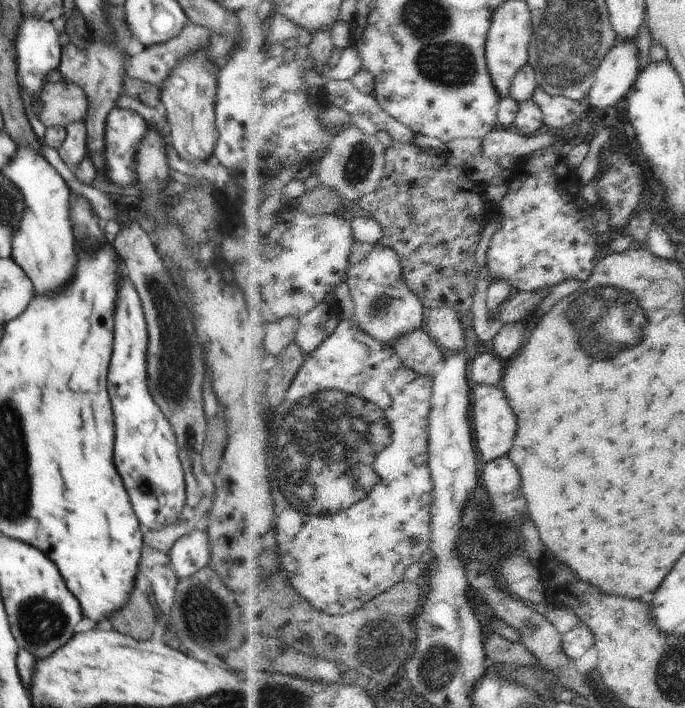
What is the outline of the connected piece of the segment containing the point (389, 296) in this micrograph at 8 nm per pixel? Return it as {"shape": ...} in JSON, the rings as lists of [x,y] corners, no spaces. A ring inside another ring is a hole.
{"shape":[[[378,243],[376,250],[364,262],[351,267],[345,284],[355,300],[356,311],[352,319],[383,343],[395,346],[404,335],[426,327],[425,303],[410,288],[401,256],[395,248]]]}

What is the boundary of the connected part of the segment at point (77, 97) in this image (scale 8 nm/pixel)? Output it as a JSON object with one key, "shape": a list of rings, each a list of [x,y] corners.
{"shape":[[[48,81],[43,93],[35,100],[38,120],[46,127],[66,127],[76,121],[84,121],[88,110],[85,92],[74,83]]]}

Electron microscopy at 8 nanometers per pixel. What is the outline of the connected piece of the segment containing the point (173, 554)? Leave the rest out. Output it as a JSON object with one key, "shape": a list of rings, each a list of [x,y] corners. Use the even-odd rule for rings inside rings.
{"shape":[[[194,529],[190,534],[177,538],[168,555],[178,580],[209,566],[211,546],[207,532]]]}

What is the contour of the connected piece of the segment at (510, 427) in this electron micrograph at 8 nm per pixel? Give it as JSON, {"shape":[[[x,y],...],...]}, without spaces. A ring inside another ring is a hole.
{"shape":[[[479,384],[474,388],[474,416],[476,440],[480,452],[482,452],[482,460],[486,464],[490,464],[500,457],[510,454],[510,450],[514,448],[516,442],[516,434],[518,434],[518,416],[506,396],[506,392],[496,385]]]}

